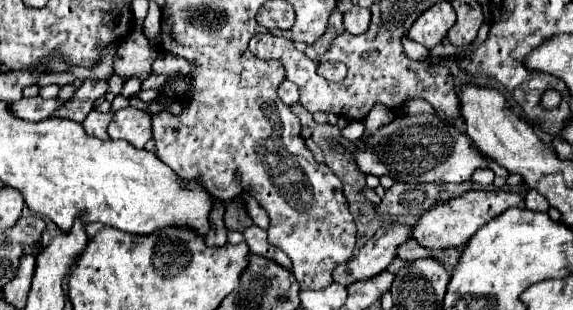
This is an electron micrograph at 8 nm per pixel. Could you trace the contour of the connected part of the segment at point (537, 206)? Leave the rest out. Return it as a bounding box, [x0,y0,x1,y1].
[524,190,550,212]

